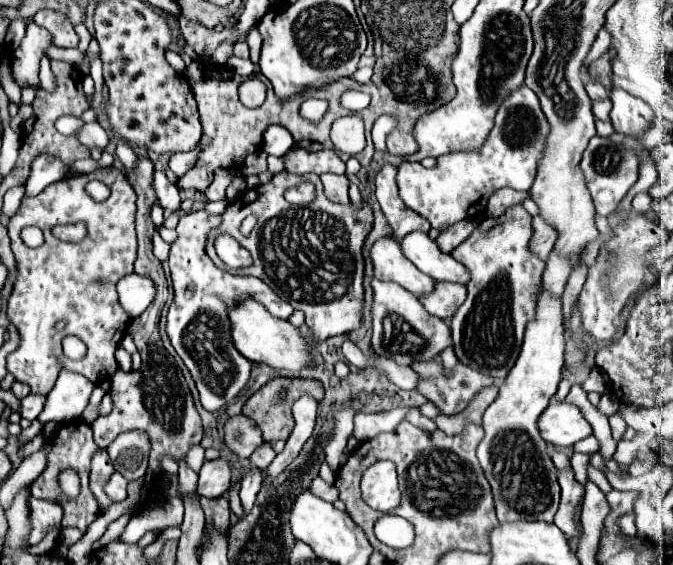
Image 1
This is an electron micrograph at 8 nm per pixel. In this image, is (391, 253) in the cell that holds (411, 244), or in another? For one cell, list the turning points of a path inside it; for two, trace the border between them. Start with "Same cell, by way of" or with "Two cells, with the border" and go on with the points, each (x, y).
Two cells, with the border (400, 244), (404, 255), (422, 273), (432, 277), (435, 282)

